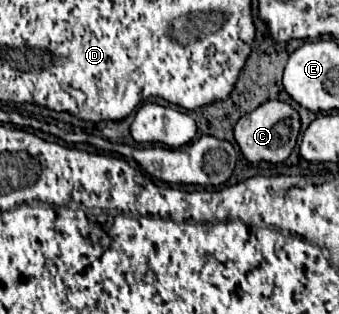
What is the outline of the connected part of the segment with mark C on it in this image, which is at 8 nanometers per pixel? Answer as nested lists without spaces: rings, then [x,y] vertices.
[[[269,100],[255,108],[253,112],[245,114],[237,124],[235,124],[235,140],[239,142],[239,148],[243,156],[249,162],[283,162],[289,158],[297,144],[297,136],[301,130],[301,116],[295,108],[291,108],[287,102],[281,100]]]

